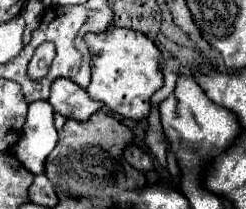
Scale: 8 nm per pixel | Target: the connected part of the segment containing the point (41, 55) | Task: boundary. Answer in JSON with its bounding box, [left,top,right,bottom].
[28,42,55,82]

